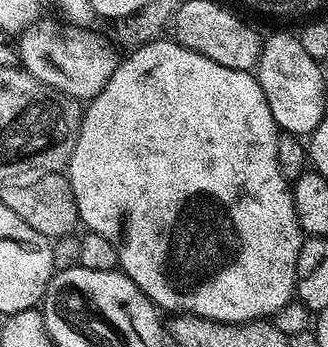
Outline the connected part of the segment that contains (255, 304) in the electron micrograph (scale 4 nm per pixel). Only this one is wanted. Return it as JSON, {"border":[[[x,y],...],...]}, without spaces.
{"border":[[[175,40],[148,42],[137,45],[134,50],[129,58],[125,57],[117,64],[114,76],[106,80],[106,88],[87,103],[80,119],[80,135],[74,144],[72,159],[68,161],[66,177],[78,204],[81,223],[88,230],[98,232],[98,236],[106,236],[106,240],[118,248],[119,269],[134,280],[136,287],[161,311],[173,309],[213,318],[215,322],[271,319],[282,304],[293,301],[298,252],[306,235],[298,224],[289,179],[284,178],[282,168],[278,168],[278,127],[259,82],[249,71],[214,64],[214,60],[181,46]]]}

